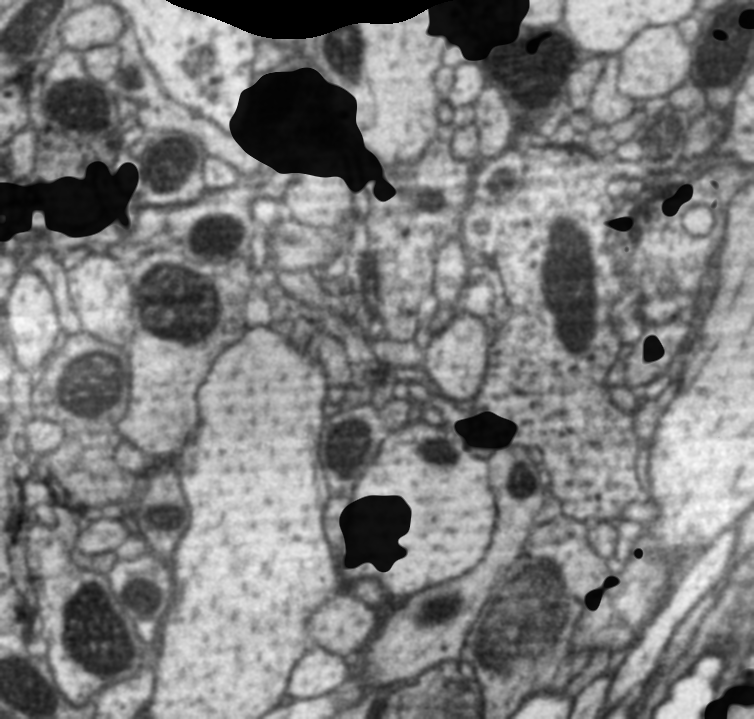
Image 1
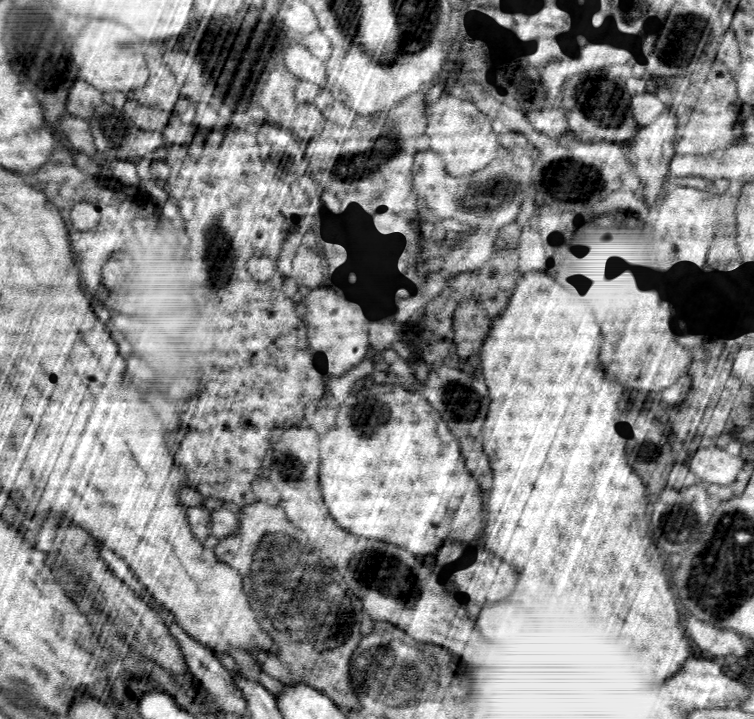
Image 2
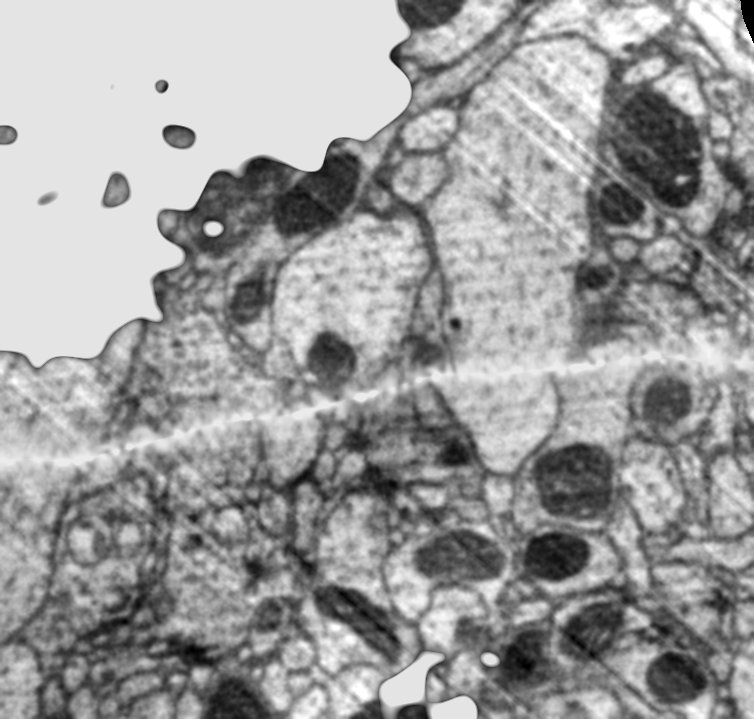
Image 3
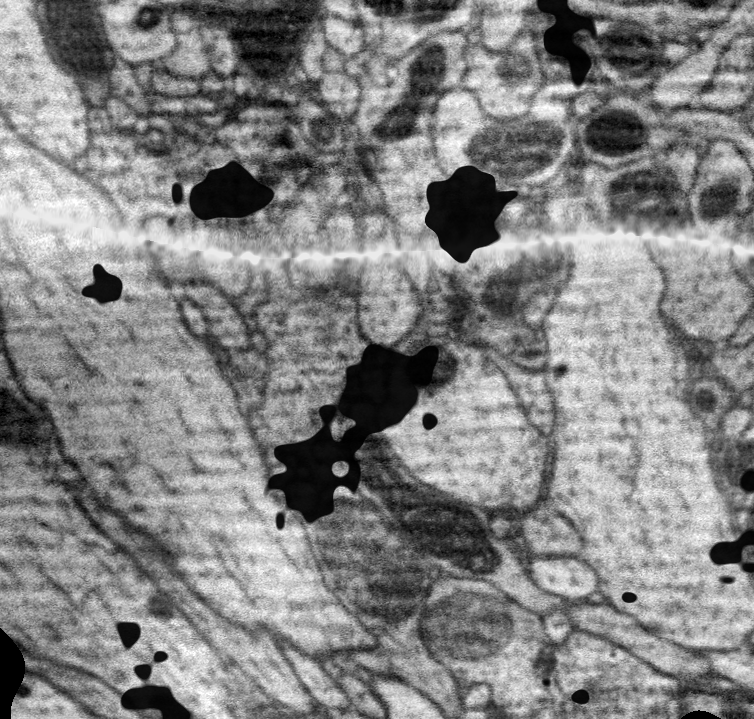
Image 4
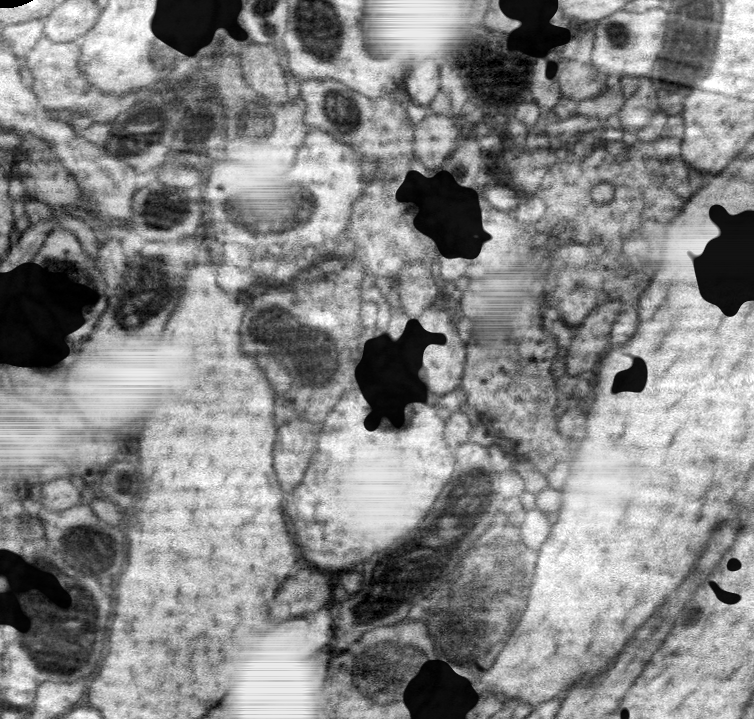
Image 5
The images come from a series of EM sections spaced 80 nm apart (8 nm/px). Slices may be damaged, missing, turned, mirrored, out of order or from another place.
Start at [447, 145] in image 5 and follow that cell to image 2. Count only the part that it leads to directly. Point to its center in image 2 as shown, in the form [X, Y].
[308, 120]

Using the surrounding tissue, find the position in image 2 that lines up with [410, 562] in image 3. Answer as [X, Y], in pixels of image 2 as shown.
[433, 197]

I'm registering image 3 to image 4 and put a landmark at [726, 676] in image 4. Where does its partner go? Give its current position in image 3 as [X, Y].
[565, 3]

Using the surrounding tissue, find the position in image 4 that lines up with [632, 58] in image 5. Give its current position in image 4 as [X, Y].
[135, 44]

